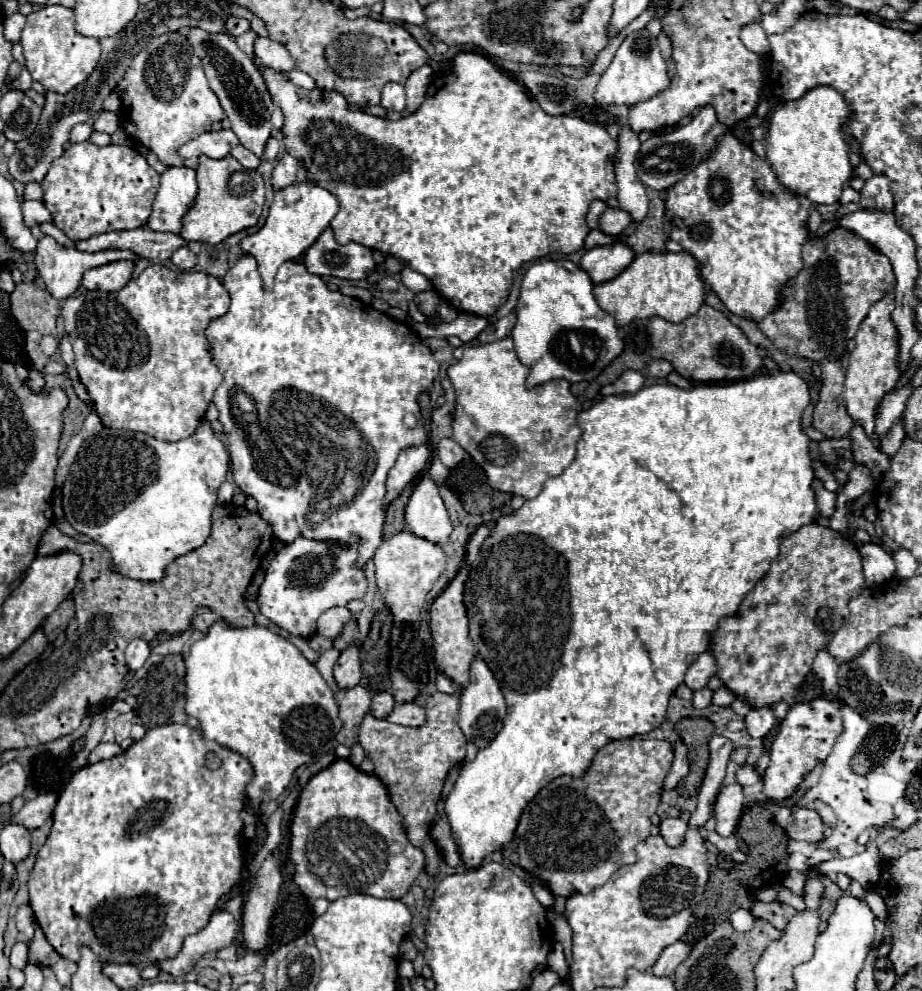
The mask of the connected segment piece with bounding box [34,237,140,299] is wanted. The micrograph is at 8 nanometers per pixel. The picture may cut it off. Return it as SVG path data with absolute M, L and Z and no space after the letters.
M44 237L42 241L38 241L36 247L36 267L38 267L38 275L44 279L46 289L56 297L56 299L68 299L70 295L74 295L74 291L80 287L80 279L84 275L84 271L92 269L92 267L102 267L108 265L112 261L132 261L136 263L140 257L132 251L120 251L120 249L106 249L106 251L98 251L98 253L84 253L78 251L74 247L62 247L56 239L52 237Z

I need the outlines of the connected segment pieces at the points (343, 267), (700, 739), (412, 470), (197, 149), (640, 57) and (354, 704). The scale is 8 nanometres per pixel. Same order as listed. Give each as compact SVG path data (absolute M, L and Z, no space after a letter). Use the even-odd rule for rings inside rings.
M330 227L306 251L304 265L314 275L334 275L350 281L366 279L376 269L368 247L358 243L336 243Z
M686 717L676 723L676 733L682 737L684 745L688 747L688 761L690 773L682 779L676 787L678 795L684 799L698 795L702 779L708 767L708 741L714 735L714 725L702 717Z
M414 445L406 447L396 465L388 473L386 481L386 503L394 501L402 489L414 481L426 468L430 459L430 451L426 445Z
M220 129L220 131L208 131L202 133L200 137L196 137L194 141L186 143L180 147L180 157L184 159L186 167L196 169L198 165L198 157L200 155L208 155L212 159L222 159L230 153L232 147L236 147L240 141L234 135L232 129Z
M642 29L642 31L636 31L624 39L624 43L616 51L610 67L602 73L600 83L594 91L594 99L596 99L596 103L600 103L604 107L606 105L632 107L636 103L656 97L656 93L662 93L664 89L668 89L670 83L672 83L672 79L668 77L668 67L666 67L666 61L658 49L656 39L646 29Z
M362 685L346 689L340 695L338 707L340 707L340 719L344 725L340 733L336 735L338 743L348 745L348 747L358 743L358 729L360 729L362 717L370 711L370 703L372 703L372 695Z

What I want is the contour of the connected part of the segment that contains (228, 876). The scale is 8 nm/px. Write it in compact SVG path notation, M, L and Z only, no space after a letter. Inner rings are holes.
M162 725L150 729L140 741L134 741L130 749L124 753L98 761L94 765L86 765L78 769L66 789L62 791L58 805L54 809L54 823L52 831L44 843L44 847L36 855L34 869L28 877L28 891L30 891L30 907L36 915L36 921L40 923L48 943L66 959L78 961L80 959L80 947L86 945L94 953L102 957L104 963L132 963L132 965L152 965L154 961L164 961L168 957L176 957L176 953L184 945L184 937L198 933L208 925L212 913L218 909L220 897L228 895L234 885L240 883L244 873L244 857L242 857L242 819L240 813L244 811L244 789L252 781L254 771L246 757L240 753L222 747L216 741L208 741L202 735L202 729L194 729L188 725ZM208 753L216 753L222 761L218 769L208 769L204 765L204 759Z

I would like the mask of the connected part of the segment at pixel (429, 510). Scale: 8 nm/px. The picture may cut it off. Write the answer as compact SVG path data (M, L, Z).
M428 475L418 483L406 505L406 525L418 537L434 541L442 547L448 543L452 523L438 485Z

